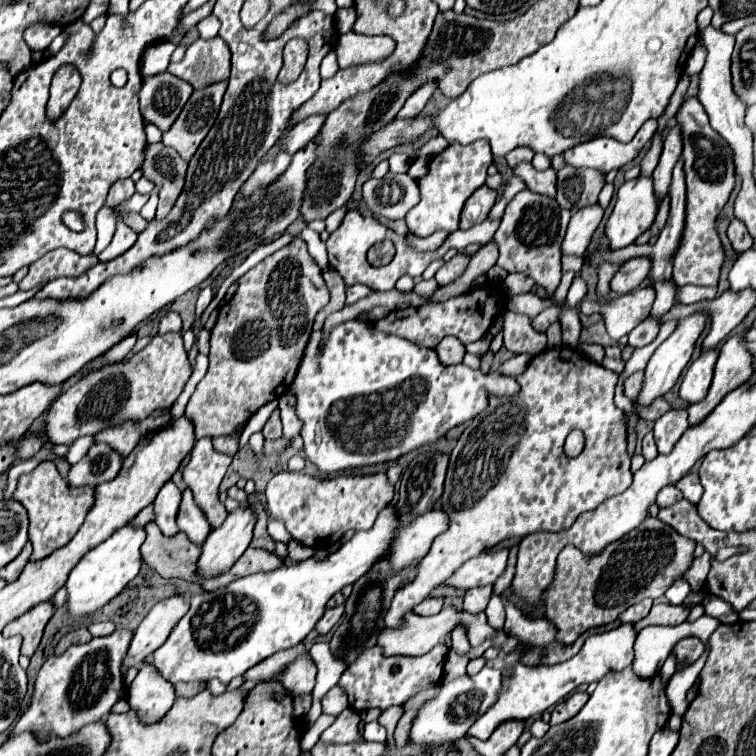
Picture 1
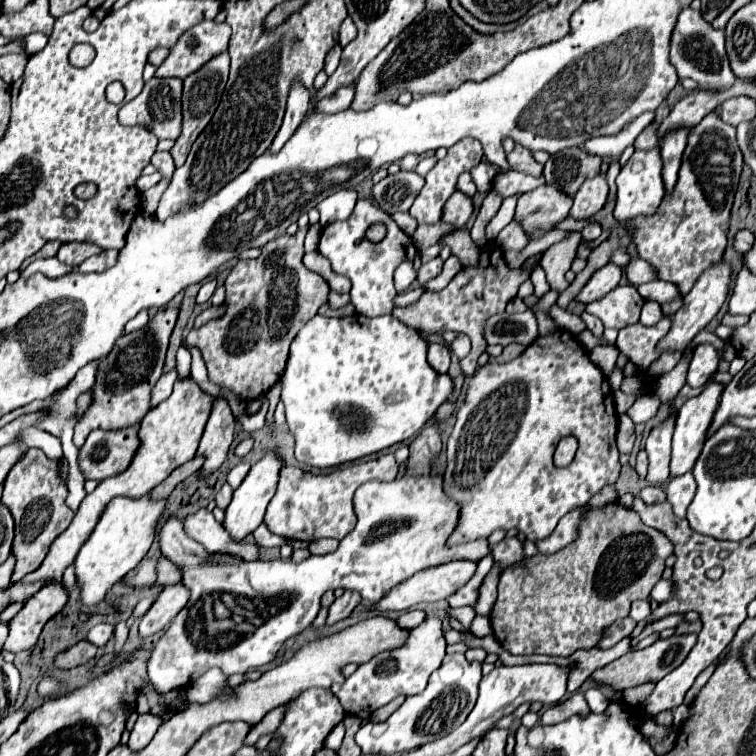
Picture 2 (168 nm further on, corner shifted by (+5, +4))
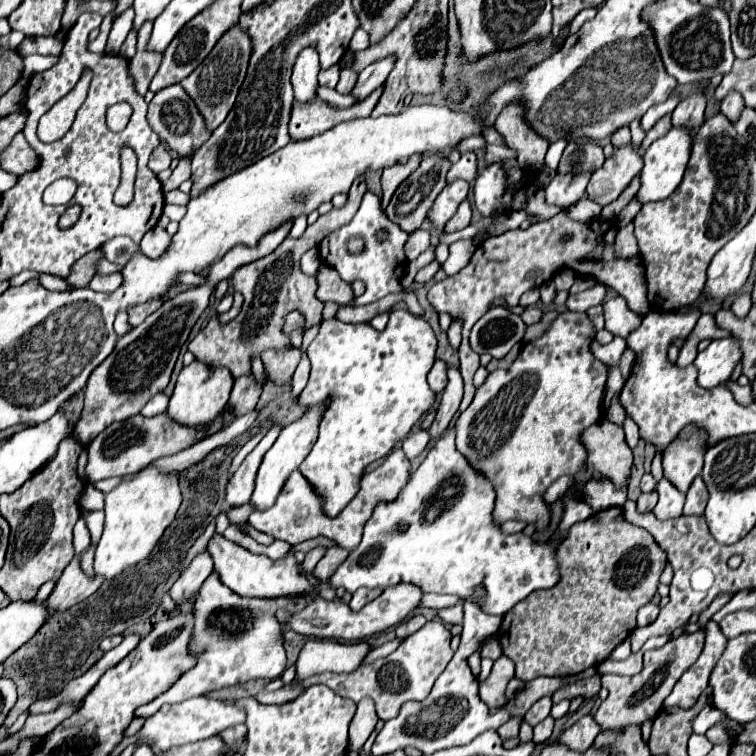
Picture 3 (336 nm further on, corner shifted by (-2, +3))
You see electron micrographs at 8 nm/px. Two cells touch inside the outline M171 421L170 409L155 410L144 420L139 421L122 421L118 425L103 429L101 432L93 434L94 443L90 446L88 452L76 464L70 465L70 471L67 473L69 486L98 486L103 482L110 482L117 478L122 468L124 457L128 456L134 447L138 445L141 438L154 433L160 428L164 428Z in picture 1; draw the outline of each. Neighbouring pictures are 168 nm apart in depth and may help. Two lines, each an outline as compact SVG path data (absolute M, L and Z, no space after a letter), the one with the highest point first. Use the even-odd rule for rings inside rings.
M170 409L155 410L144 420L122 421L118 425L103 429L93 434L94 443L109 444L113 450L123 457L128 456L141 438L164 428L171 421Z
M93 443L88 452L67 473L69 486L98 486L117 478L124 457L109 444Z

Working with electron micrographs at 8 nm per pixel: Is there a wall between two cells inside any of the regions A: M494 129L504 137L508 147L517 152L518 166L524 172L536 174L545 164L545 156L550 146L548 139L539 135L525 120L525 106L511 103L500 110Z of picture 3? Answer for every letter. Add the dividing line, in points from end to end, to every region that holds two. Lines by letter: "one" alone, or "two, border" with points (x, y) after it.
A: one

